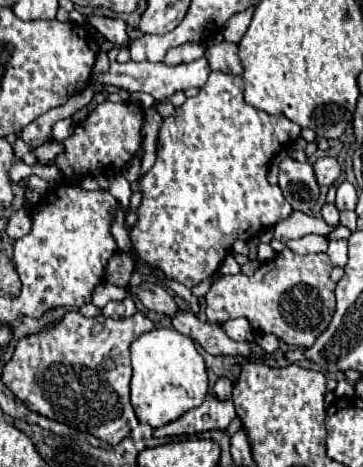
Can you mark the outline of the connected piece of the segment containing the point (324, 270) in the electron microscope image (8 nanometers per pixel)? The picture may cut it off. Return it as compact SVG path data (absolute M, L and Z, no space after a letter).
M290 249L278 253L272 261L262 263L254 275L222 275L206 293L206 317L212 323L246 317L254 333L272 333L286 345L310 347L328 327L334 313L334 281L330 279L332 263L326 253L292 255Z

